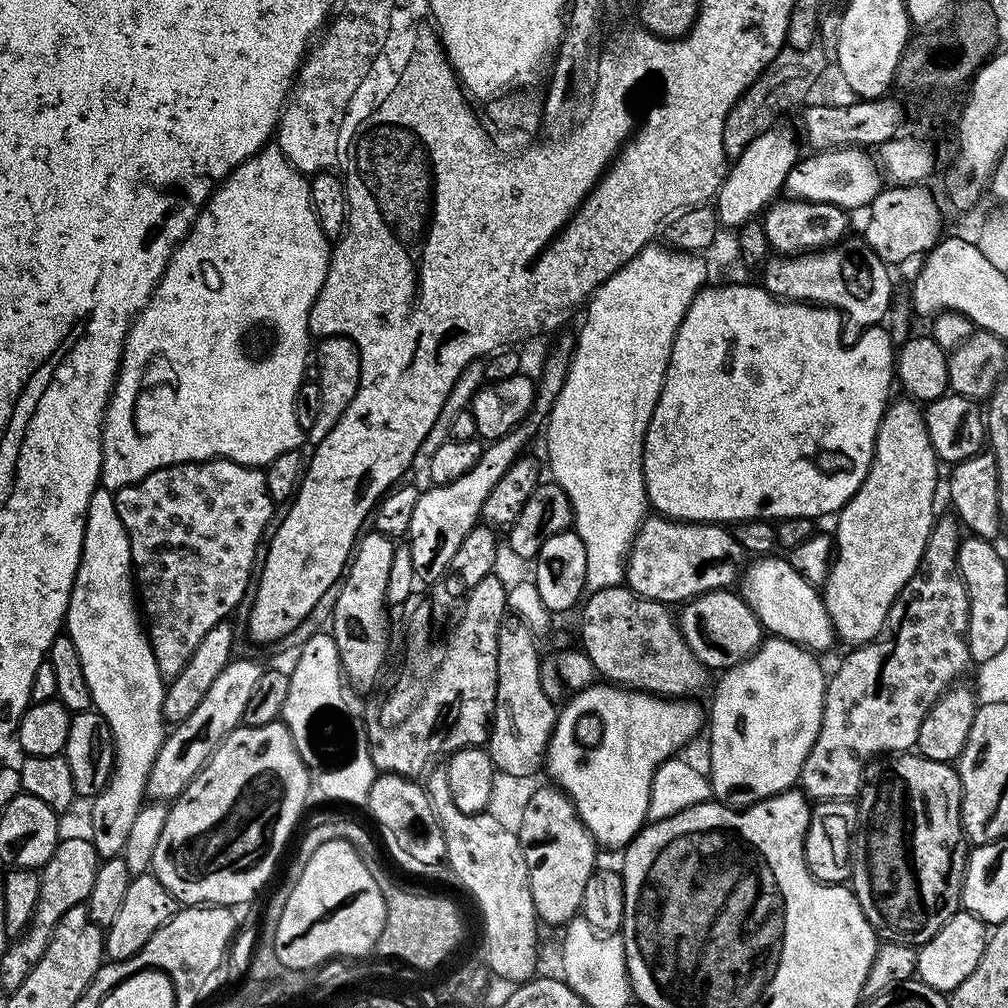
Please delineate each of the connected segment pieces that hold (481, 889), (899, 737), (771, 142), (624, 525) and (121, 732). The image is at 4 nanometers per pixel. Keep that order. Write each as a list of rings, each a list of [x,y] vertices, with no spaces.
[[[433,767],[427,773],[427,780],[426,791],[430,798],[430,806],[446,838],[447,867],[452,867],[453,874],[468,887],[468,892],[476,899],[476,904],[480,907],[480,916],[484,919],[484,952],[488,955],[486,967],[493,977],[501,976],[502,979],[509,980],[509,985],[519,986],[537,975],[536,924],[538,925],[534,898],[530,894],[526,858],[519,835],[513,829],[511,832],[498,817],[491,816],[491,811],[466,814],[466,810],[458,810],[458,806],[454,806],[454,798],[450,798],[450,782],[446,778],[446,767]]]
[[[947,515],[933,523],[918,570],[892,603],[883,632],[875,640],[849,651],[852,653],[837,666],[836,673],[827,677],[822,726],[818,730],[818,738],[814,738],[810,754],[806,754],[798,781],[804,795],[813,801],[852,800],[859,797],[866,764],[856,756],[876,758],[881,754],[907,753],[910,734],[919,730],[921,718],[927,714],[934,701],[959,681],[956,679],[967,670],[968,664],[973,663],[967,638],[968,595],[960,581],[960,567],[956,561],[962,525],[955,515]]]
[[[772,126],[754,137],[745,152],[729,167],[714,197],[717,221],[725,229],[736,230],[748,220],[759,217],[781,195],[787,176],[797,161],[796,140],[790,129]]]
[[[691,252],[671,253],[672,260],[644,260],[637,258],[626,262],[599,288],[586,305],[588,317],[580,328],[580,337],[575,337],[574,347],[568,360],[568,373],[566,382],[562,386],[562,394],[558,394],[558,402],[554,402],[552,413],[546,421],[546,436],[548,432],[548,468],[552,471],[551,479],[566,494],[572,507],[572,522],[574,531],[582,545],[582,554],[586,558],[586,578],[584,583],[589,593],[597,592],[603,588],[617,587],[624,580],[624,566],[628,563],[628,551],[632,548],[632,539],[636,531],[646,519],[650,505],[648,495],[644,489],[644,439],[650,418],[654,414],[654,406],[662,394],[662,386],[666,378],[666,370],[670,362],[670,354],[674,346],[674,338],[678,334],[678,326],[690,306],[690,302],[705,287],[709,279],[706,266],[699,255]]]
[[[98,486],[94,494],[90,494],[90,506],[86,506],[82,554],[68,603],[66,634],[78,650],[78,658],[82,658],[82,674],[86,678],[86,686],[90,686],[92,708],[100,714],[112,736],[115,748],[115,764],[108,784],[96,796],[91,797],[94,820],[91,842],[100,857],[116,858],[123,853],[126,837],[134,827],[134,818],[138,818],[138,810],[146,803],[150,766],[154,766],[154,758],[158,758],[158,750],[166,735],[164,719],[166,681],[160,675],[158,662],[154,662],[152,647],[148,641],[145,625],[142,623],[138,592],[134,587],[130,538],[126,534],[126,526],[122,526],[122,518],[118,518],[115,495],[103,486]]]

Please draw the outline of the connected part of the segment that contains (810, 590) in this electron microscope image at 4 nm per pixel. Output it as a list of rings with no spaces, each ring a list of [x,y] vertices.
[[[769,554],[753,559],[738,582],[739,595],[743,596],[750,610],[754,610],[765,633],[794,642],[813,654],[821,654],[834,641],[832,619],[824,605],[824,597],[817,585],[806,582],[806,578],[794,570],[791,559],[779,560],[778,557]]]

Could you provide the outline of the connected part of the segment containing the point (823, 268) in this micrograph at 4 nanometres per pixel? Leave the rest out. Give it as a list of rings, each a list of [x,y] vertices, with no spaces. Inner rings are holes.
[[[845,239],[831,248],[819,252],[806,252],[799,256],[773,255],[762,265],[762,271],[764,271],[762,287],[772,296],[777,296],[779,300],[795,300],[805,304],[819,304],[825,308],[834,308],[846,317],[847,323],[849,320],[850,323],[857,324],[857,329],[877,327],[883,321],[880,319],[883,316],[885,319],[889,315],[894,304],[892,280],[888,277],[890,268],[882,258],[878,258],[878,254],[874,254],[874,250],[869,248],[863,239],[852,239]]]

